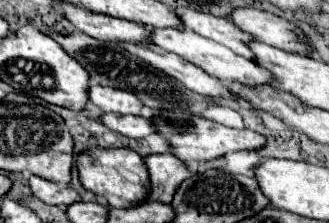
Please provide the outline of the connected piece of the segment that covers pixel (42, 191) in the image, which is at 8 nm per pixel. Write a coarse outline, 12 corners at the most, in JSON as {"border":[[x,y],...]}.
{"border":[[30,177],[30,187],[48,205],[82,201],[72,187]]}

